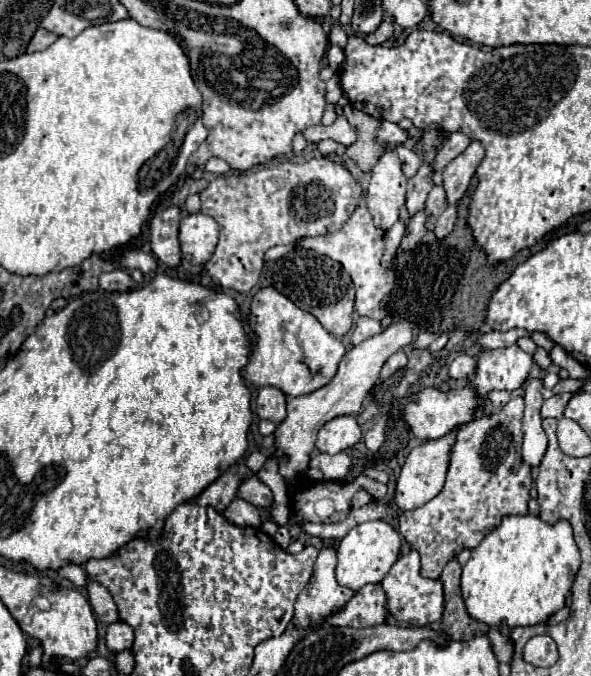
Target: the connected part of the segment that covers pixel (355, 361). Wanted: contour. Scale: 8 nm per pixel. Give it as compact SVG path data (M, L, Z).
M396 322L392 324L388 330L360 342L358 346L354 346L352 350L348 350L344 354L344 358L338 364L336 376L324 386L318 388L316 392L310 392L308 396L296 396L296 398L288 398L288 416L284 418L284 422L276 428L276 448L284 450L288 454L288 462L280 460L280 474L284 478L300 478L304 476L304 472L308 470L308 462L310 456L314 452L314 442L316 442L316 434L318 430L332 418L340 416L340 414L352 414L356 416L362 408L362 400L364 396L372 390L372 386L378 382L380 376L380 368L382 364L400 348L412 344L414 340L414 324L410 322Z

